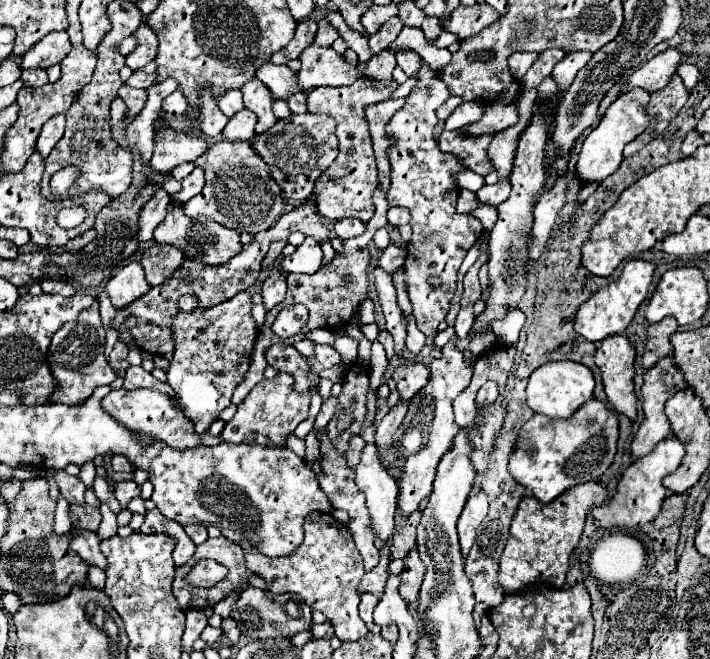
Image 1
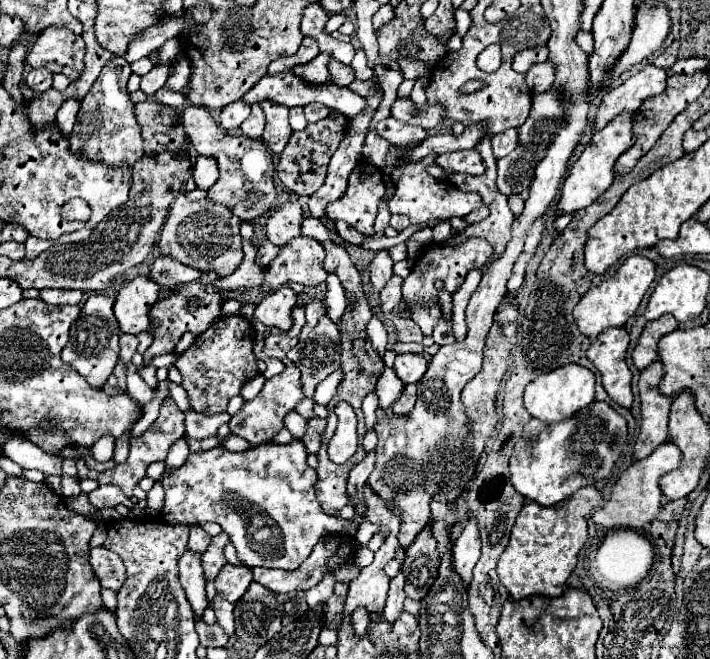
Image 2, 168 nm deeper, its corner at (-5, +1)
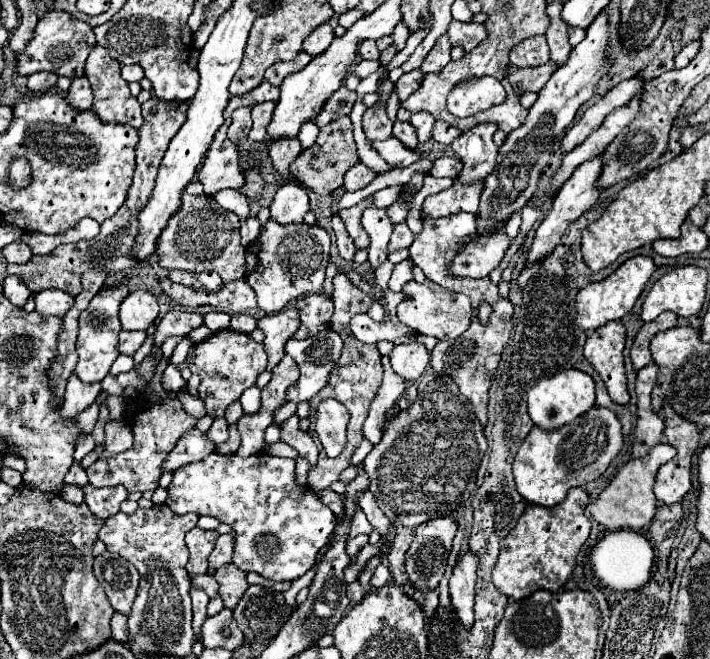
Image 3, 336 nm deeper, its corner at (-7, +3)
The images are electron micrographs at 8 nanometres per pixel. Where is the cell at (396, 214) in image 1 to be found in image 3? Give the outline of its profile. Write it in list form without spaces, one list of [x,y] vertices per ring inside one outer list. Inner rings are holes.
[[[404,222],[396,224],[394,232],[392,232],[392,238],[390,238],[390,244],[388,244],[388,254],[392,254],[394,250],[400,250],[400,248],[410,248],[412,242],[414,242],[412,230]]]

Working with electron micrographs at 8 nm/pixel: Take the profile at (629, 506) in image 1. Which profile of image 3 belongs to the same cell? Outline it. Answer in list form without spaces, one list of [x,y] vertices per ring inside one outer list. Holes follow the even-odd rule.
[[[658,444],[652,448],[652,452],[648,452],[644,458],[638,460],[630,460],[628,464],[624,464],[618,474],[612,478],[612,482],[602,490],[602,494],[598,496],[596,502],[590,502],[586,506],[586,512],[598,522],[602,524],[606,530],[614,532],[614,530],[634,530],[638,532],[642,526],[650,524],[650,520],[656,514],[656,496],[652,492],[654,486],[654,478],[656,472],[662,464],[666,464],[668,460],[672,460],[676,456],[676,448],[670,444]]]

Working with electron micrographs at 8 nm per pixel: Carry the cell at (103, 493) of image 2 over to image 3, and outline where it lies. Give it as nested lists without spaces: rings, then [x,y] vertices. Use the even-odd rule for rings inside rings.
[[[90,484],[82,486],[84,502],[90,506],[92,514],[98,516],[98,520],[106,520],[120,512],[120,504],[128,498],[128,490],[122,486],[112,488],[94,488]]]

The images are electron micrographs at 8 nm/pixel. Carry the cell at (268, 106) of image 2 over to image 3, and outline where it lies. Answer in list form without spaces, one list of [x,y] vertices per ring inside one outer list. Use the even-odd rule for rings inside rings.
[[[278,140],[278,144],[270,144],[270,160],[276,172],[276,184],[282,184],[290,178],[290,164],[302,152],[298,140]]]

